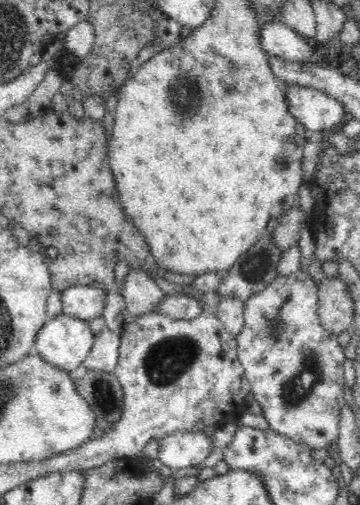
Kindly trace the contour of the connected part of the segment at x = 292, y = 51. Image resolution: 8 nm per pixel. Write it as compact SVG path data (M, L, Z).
M270 22L260 30L260 45L267 56L277 56L285 61L313 62L323 65L322 51L311 41L300 37L283 22Z

